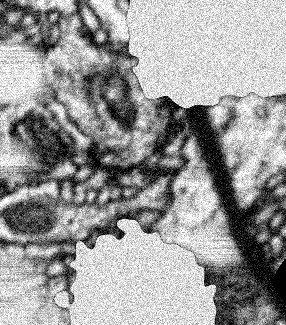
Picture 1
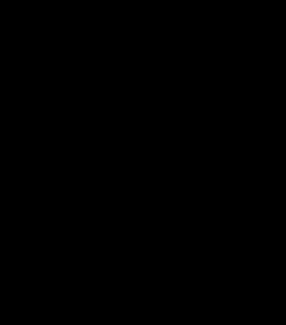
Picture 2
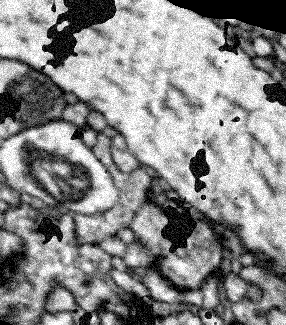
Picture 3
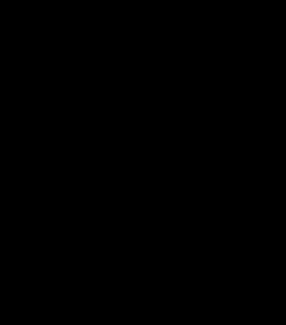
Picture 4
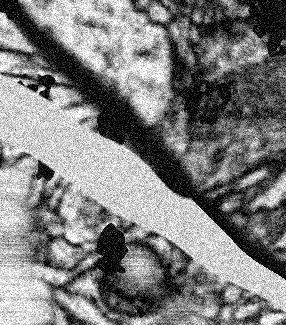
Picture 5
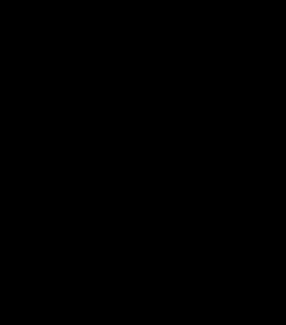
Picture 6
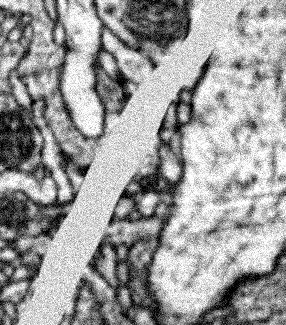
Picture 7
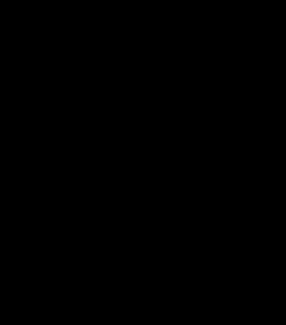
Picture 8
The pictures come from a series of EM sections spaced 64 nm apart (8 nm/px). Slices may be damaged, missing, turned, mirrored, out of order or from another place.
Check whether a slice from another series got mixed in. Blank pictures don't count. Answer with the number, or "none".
none

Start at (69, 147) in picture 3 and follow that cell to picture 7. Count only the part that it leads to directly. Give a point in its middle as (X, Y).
(82, 30)

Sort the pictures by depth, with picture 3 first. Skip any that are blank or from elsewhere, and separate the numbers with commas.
3, 7, 1, 5

